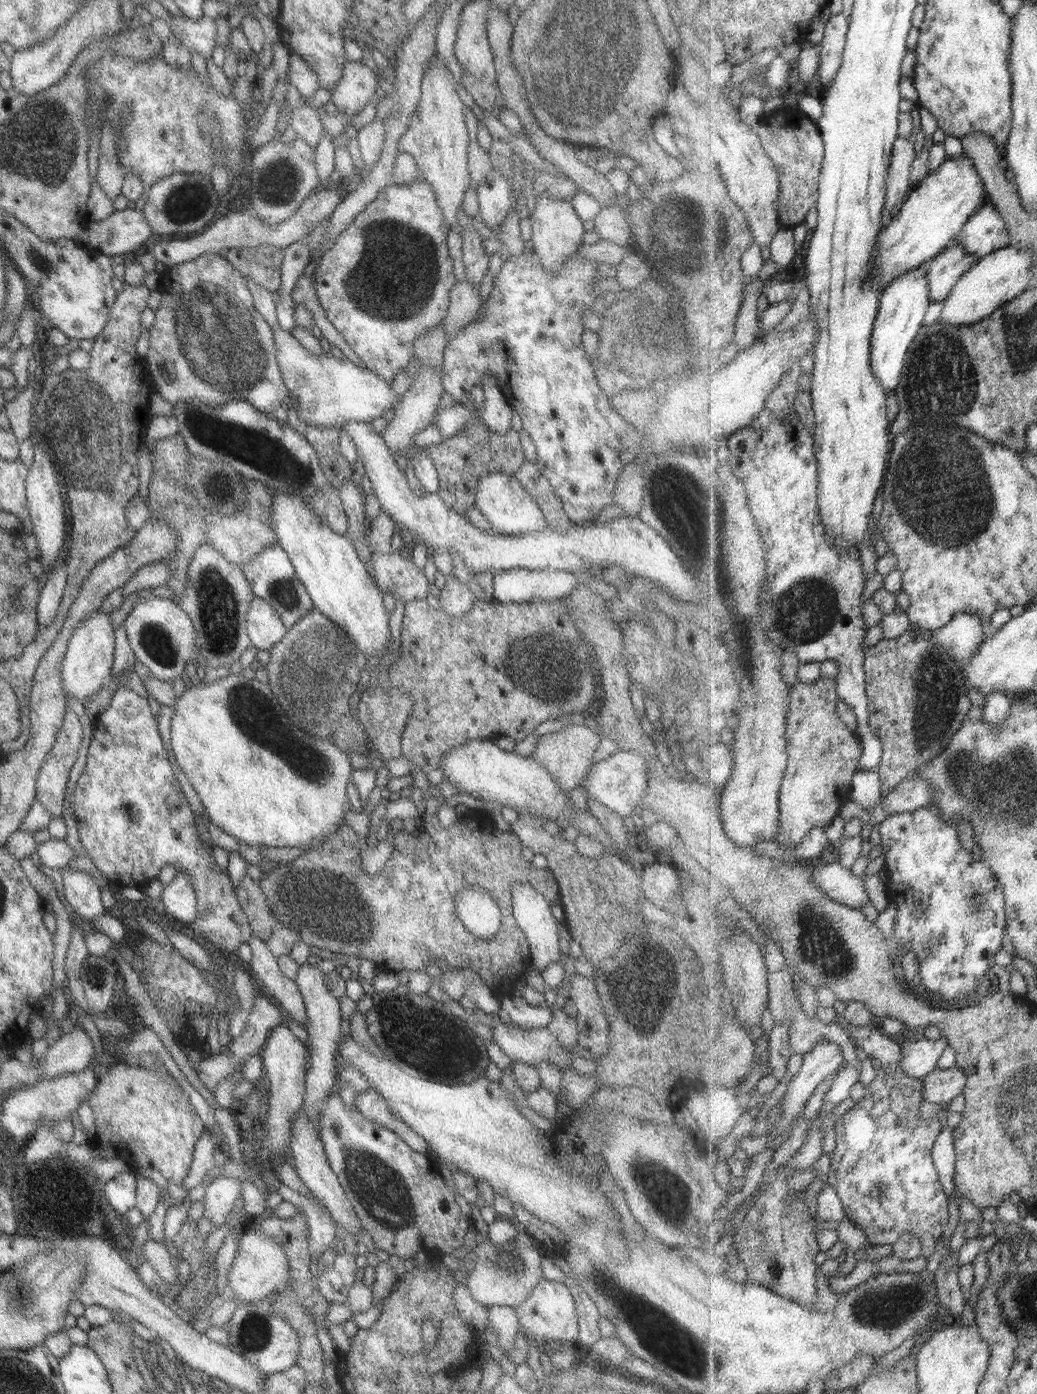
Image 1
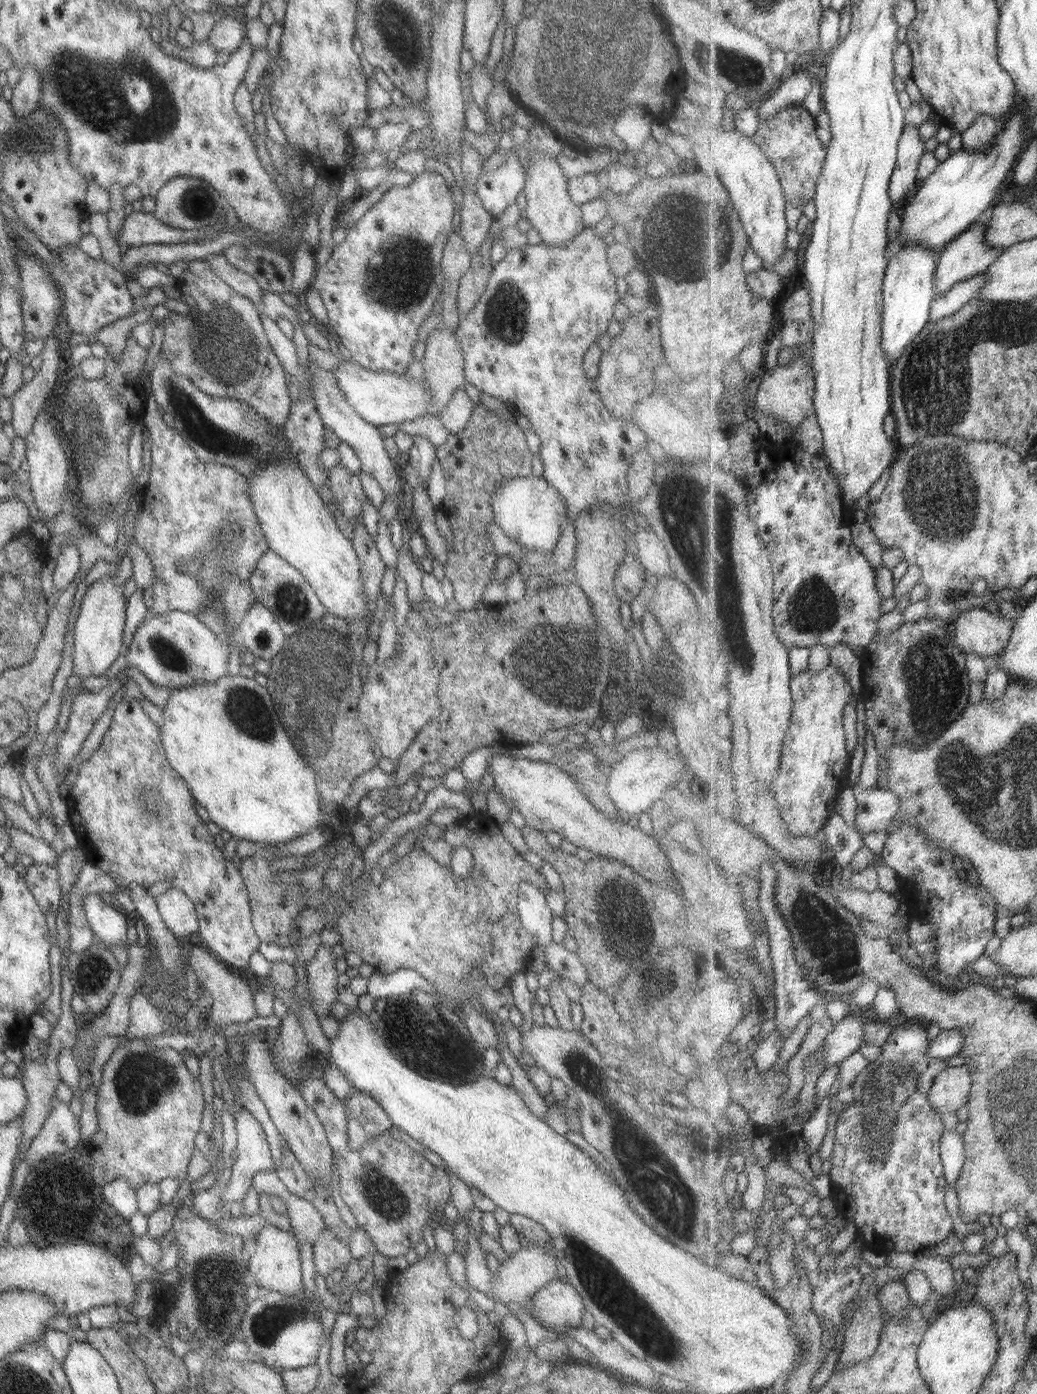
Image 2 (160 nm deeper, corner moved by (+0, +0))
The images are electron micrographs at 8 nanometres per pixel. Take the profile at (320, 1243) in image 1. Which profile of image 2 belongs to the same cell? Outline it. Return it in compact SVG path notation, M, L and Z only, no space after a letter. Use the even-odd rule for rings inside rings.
M324 1228L312 1242L312 1250L315 1273L323 1278L327 1278L335 1270L345 1271L352 1259L346 1243L333 1237L327 1228Z

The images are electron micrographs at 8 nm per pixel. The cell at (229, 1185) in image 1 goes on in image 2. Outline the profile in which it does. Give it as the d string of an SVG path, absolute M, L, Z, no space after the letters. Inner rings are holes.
M240 1108L234 1119L237 1144L230 1177L220 1201L224 1206L240 1201L250 1187L252 1176L262 1170L272 1170L273 1163L261 1125L245 1109Z

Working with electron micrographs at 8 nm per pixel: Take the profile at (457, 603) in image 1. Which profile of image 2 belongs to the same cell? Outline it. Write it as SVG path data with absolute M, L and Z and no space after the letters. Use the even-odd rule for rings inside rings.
M481 405L474 407L466 425L459 432L449 434L445 442L436 447L434 461L441 466L441 472L443 472L446 482L445 496L440 510L447 518L451 530L451 542L448 544L448 555L442 570L444 578L449 580L451 588L453 588L453 600L461 611L470 612L475 609L476 603L481 601L487 584L494 582L493 570L496 558L486 529L488 524L494 523L490 503L492 491L507 479L532 476L532 456L532 452L526 445L523 430L517 427L514 421L502 421L498 414L488 411Z

